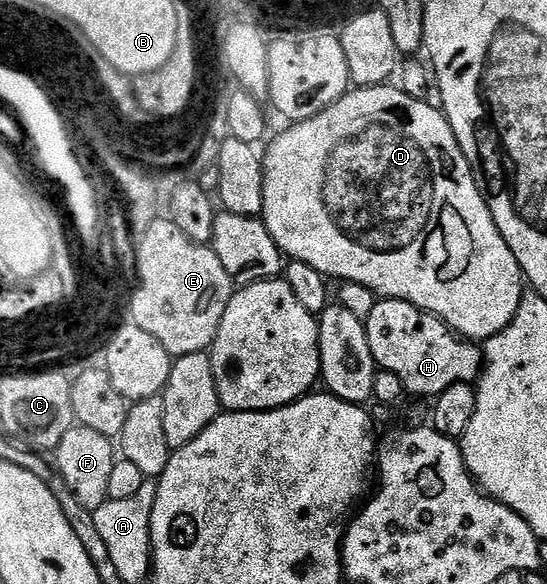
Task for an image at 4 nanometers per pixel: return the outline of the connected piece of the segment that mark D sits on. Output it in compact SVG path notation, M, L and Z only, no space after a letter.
M391 83L365 85L348 88L346 95L337 99L337 103L325 107L325 111L286 127L288 129L284 133L270 138L271 146L268 147L267 153L265 149L262 154L265 203L261 214L263 226L269 231L269 235L273 235L277 247L284 255L292 261L308 264L327 279L336 277L339 281L364 285L369 292L376 293L376 298L413 303L429 311L434 317L440 317L453 332L466 337L468 341L486 343L490 337L509 327L513 315L517 315L517 307L525 292L525 278L513 251L509 251L509 243L501 239L501 231L497 231L497 223L493 223L486 196L442 109L433 108L428 100L407 95L402 88Z

